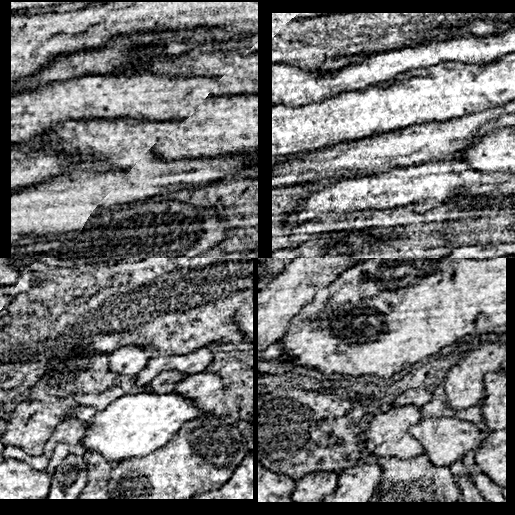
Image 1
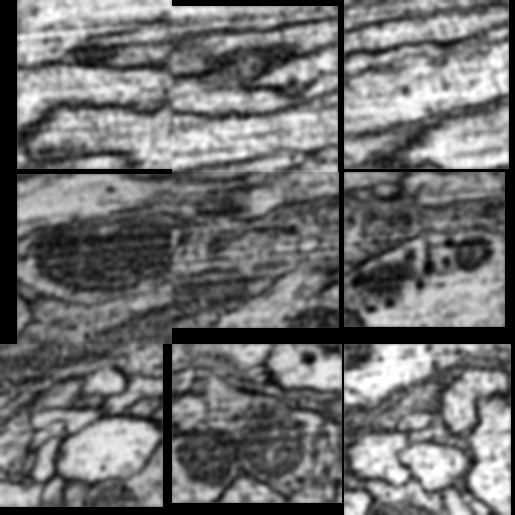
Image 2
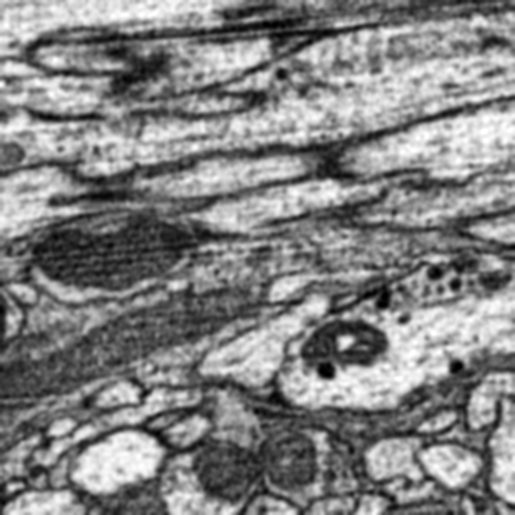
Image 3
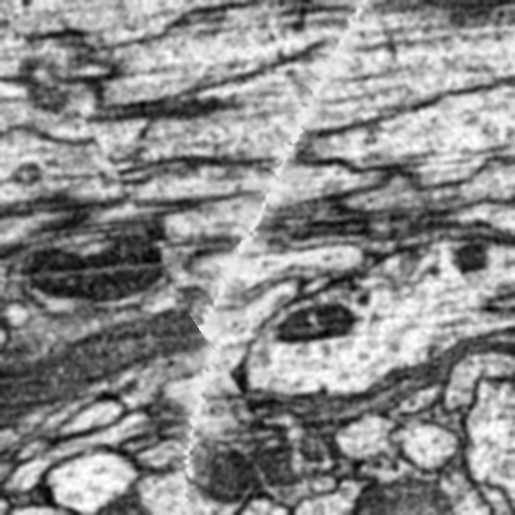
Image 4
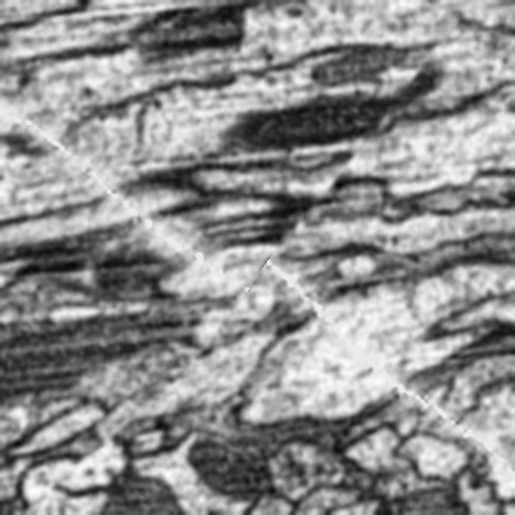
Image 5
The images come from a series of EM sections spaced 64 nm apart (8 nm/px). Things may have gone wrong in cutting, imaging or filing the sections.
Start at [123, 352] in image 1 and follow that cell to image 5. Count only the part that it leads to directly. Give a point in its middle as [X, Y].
[67, 428]

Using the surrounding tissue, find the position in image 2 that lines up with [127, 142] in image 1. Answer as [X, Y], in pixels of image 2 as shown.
[145, 126]

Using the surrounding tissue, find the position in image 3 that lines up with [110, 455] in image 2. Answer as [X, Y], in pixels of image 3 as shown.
[136, 464]

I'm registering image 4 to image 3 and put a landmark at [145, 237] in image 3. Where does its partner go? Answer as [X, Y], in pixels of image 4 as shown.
[132, 255]

